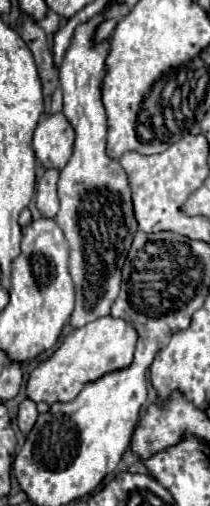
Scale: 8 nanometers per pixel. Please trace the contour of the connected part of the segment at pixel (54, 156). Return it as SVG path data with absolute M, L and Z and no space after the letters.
M53 114L39 122L33 134L33 152L43 168L63 170L73 152L73 128L63 114Z

